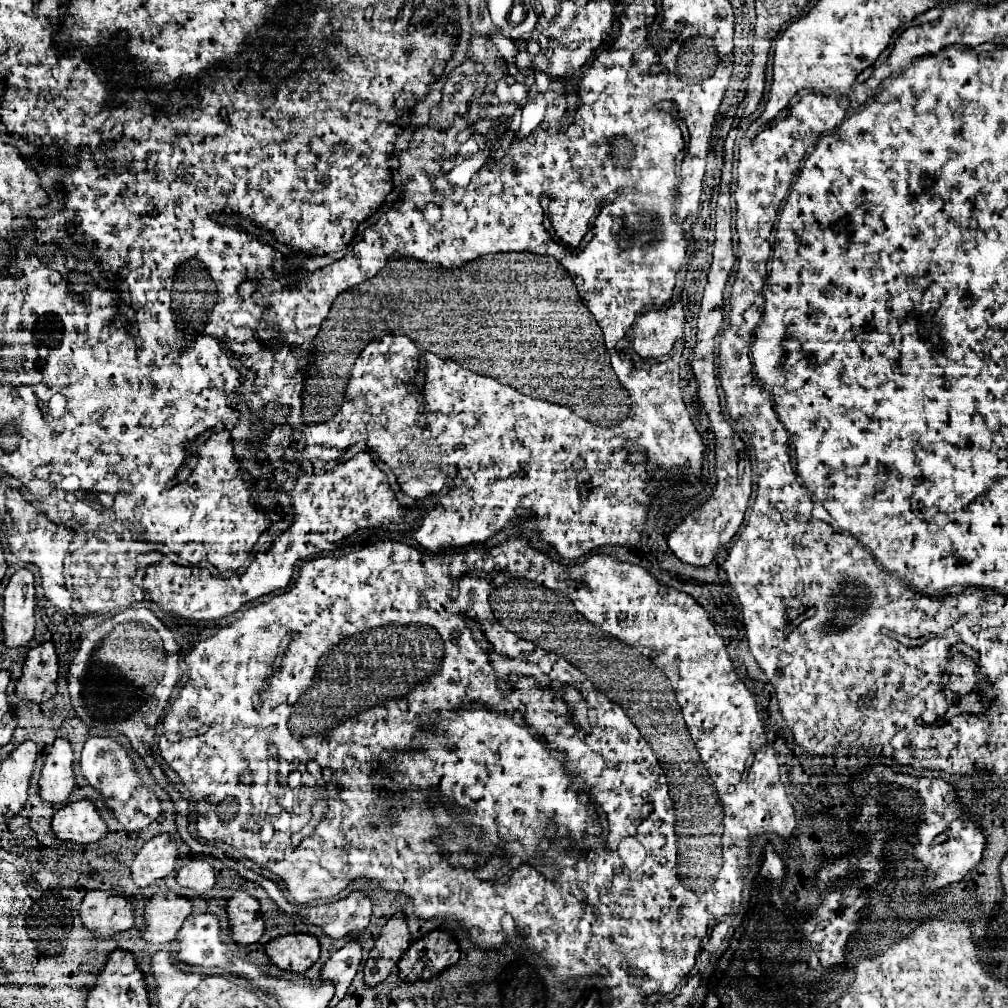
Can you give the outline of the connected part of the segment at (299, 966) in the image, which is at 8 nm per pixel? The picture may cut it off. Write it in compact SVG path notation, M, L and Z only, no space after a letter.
M284 935L266 943L270 961L292 973L304 973L320 957L320 943L312 935Z

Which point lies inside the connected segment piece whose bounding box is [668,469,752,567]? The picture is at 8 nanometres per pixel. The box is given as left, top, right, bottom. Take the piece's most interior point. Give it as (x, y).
(697, 540)

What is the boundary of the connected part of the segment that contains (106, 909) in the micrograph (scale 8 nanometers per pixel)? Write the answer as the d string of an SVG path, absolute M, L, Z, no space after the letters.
M88 891L80 907L82 925L96 933L100 939L108 939L132 927L134 913L130 901L118 895L106 895L106 891Z

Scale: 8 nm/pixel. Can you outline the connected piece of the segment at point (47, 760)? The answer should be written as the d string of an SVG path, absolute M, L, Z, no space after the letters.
M56 739L44 757L38 779L38 795L46 803L62 803L74 789L72 745L66 739Z

